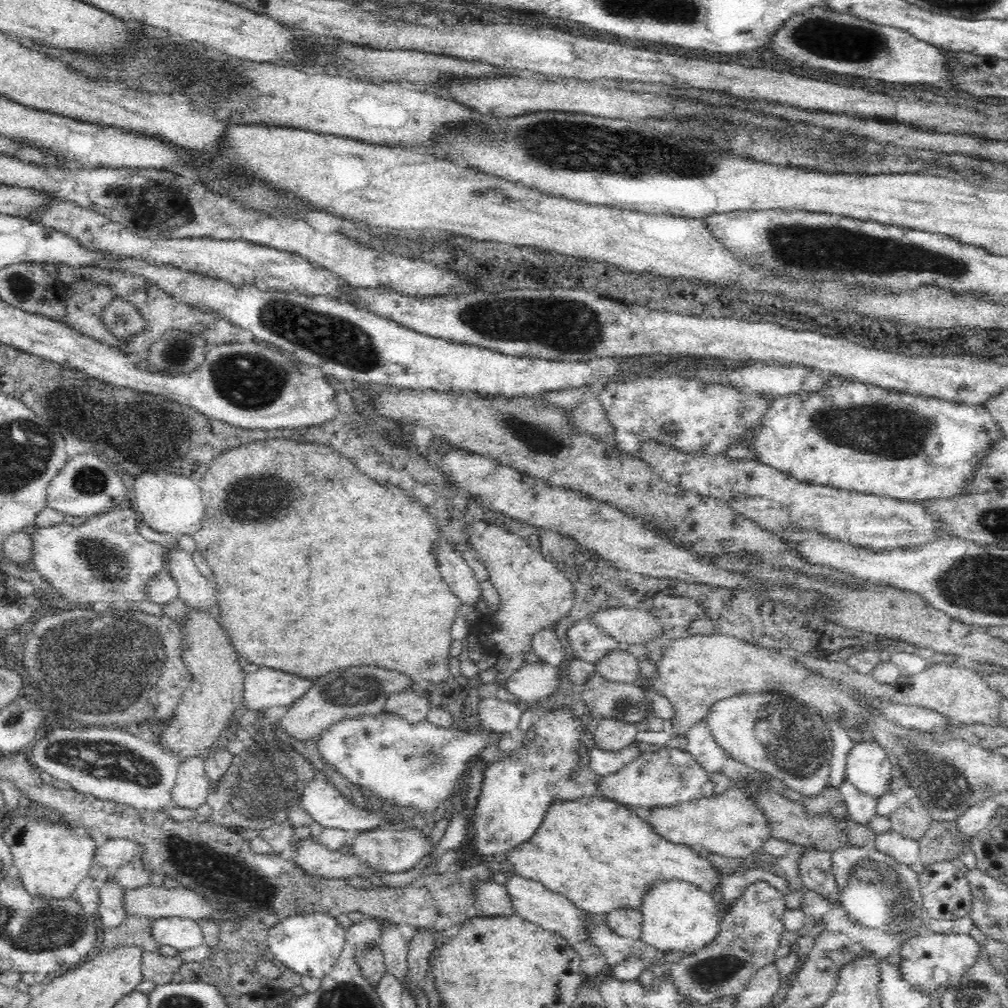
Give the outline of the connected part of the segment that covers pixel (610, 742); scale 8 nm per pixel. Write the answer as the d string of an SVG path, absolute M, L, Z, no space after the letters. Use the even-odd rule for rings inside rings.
M598 718L591 728L595 746L607 751L621 751L637 740L637 726L618 719Z

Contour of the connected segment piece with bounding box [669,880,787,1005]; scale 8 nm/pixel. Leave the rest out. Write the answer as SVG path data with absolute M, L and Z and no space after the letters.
M768 882L750 884L733 904L729 904L721 931L706 949L684 956L670 968L670 977L690 1004L708 1005L722 996L737 996L764 965L775 962L787 912L784 893Z

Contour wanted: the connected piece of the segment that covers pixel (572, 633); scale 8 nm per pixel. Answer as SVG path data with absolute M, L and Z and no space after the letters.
M586 620L576 621L567 630L567 639L572 646L576 659L597 663L610 656L614 650L627 650L627 644L618 642L613 636L605 633L600 624Z

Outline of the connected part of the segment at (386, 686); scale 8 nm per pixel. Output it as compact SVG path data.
M365 667L335 670L315 680L302 698L288 707L278 723L289 736L304 740L318 738L325 730L331 729L344 719L358 718L362 715L374 715L383 712L387 698L394 693L412 691L412 680L409 675L385 668Z

